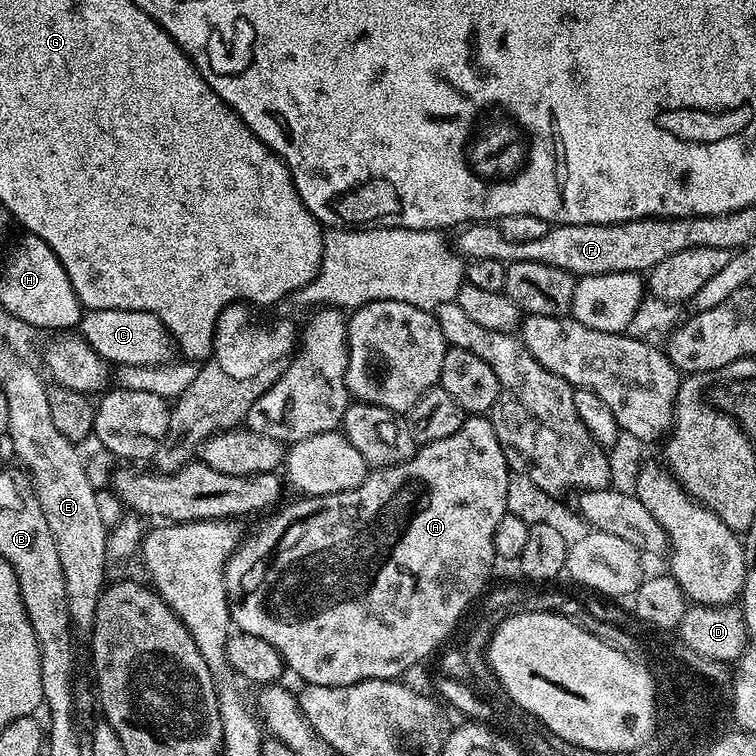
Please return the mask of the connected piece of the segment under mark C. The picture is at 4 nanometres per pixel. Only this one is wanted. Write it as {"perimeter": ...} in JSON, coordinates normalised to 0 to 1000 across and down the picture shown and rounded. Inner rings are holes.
{"perimeter":[[[120,409],[107,419],[103,437],[132,472],[153,484],[216,484],[226,480],[233,468],[231,451],[217,427],[197,411]]]}

